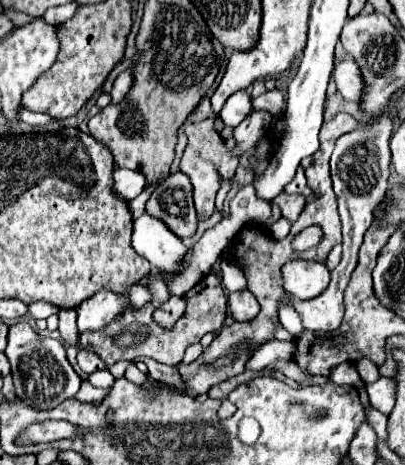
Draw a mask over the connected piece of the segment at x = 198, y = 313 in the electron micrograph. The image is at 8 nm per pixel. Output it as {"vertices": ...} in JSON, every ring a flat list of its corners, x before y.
{"vertices":[[150,273,140,280,142,285,147,285,151,291,151,301,145,307,127,307,127,311,123,311,123,315,119,315,119,319,115,319,115,323,109,323,107,327,103,327,103,331,83,331,79,333,79,347,81,349,89,349,93,351,97,357,101,357,107,367,111,367,117,361,131,361,135,357,151,357,157,363,165,363,165,365,177,365,183,355,185,349,193,343,199,343,199,339,209,333,209,331,219,331,223,327,225,315,227,315,227,297,225,291,221,287,221,281,217,275,209,273,205,275,189,293,187,293,187,311,185,315,175,323,175,327,171,331,163,331,155,321,153,321,153,313,161,303,165,303,169,298,169,291,163,279]]}

